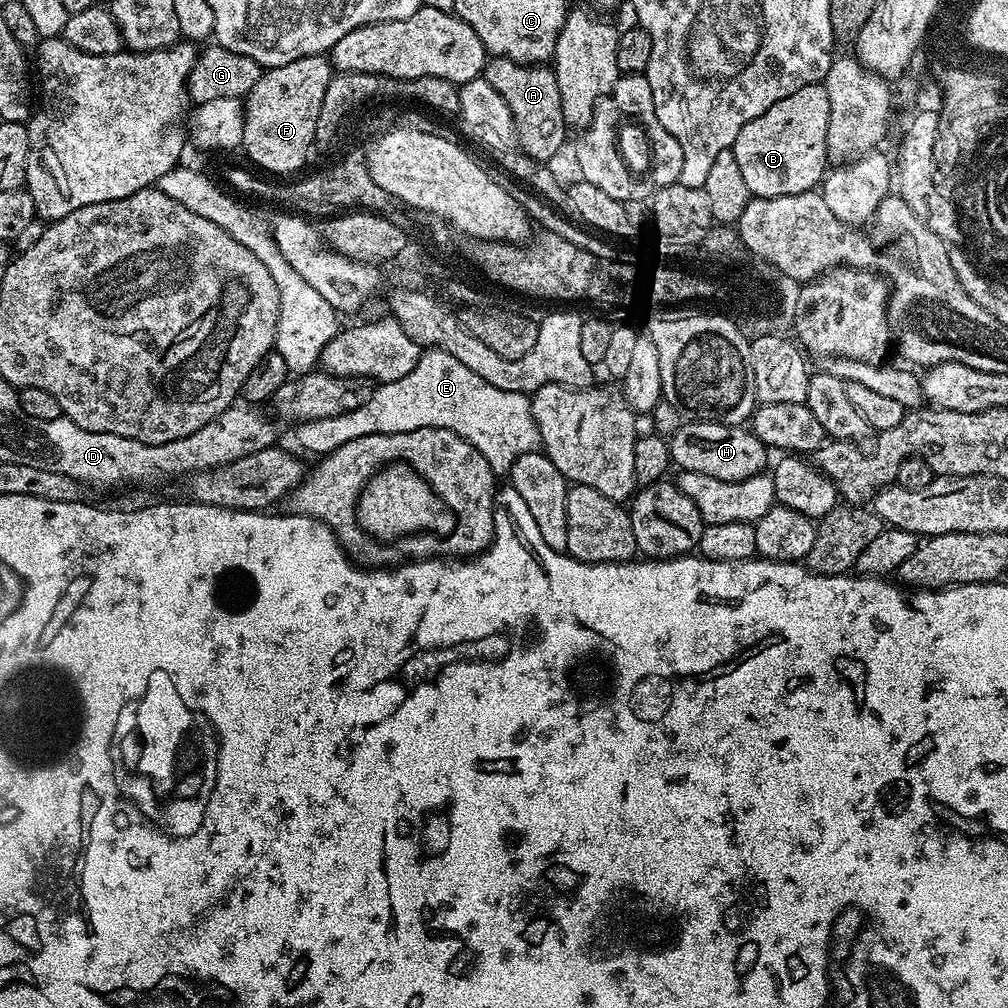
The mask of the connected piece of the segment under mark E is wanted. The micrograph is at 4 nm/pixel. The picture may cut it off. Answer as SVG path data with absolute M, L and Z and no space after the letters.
M437 348L421 351L418 362L414 366L414 370L410 370L410 374L406 374L406 378L398 378L398 382L386 382L379 386L373 387L372 396L362 406L358 406L358 410L350 410L350 414L338 414L334 418L318 418L317 420L305 420L297 423L296 428L296 444L297 449L305 448L308 452L317 452L317 457L323 458L328 453L338 450L338 446L342 446L346 442L354 442L356 438L366 438L376 434L402 434L403 432L413 432L414 430L422 430L423 428L441 428L442 430L450 430L454 434L458 434L466 442L470 442L470 446L474 446L478 450L478 454L482 454L482 458L486 458L486 462L490 462L493 473L497 477L507 477L512 471L514 462L518 458L522 458L522 454L537 451L541 447L540 435L538 434L538 426L532 417L532 401L523 392L511 392L510 390L498 390L498 386L490 386L490 382L485 382L482 378L478 378L478 374L474 374L474 370L462 366L462 362L458 362L458 358L454 358L454 354L446 354Z

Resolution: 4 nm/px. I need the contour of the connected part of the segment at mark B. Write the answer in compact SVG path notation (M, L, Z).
M823 83L794 90L794 94L774 102L766 114L758 114L754 122L746 122L738 130L738 138L730 150L738 158L742 178L746 178L753 197L778 198L813 191L823 181L830 164L826 150L828 126L830 98L826 98Z

